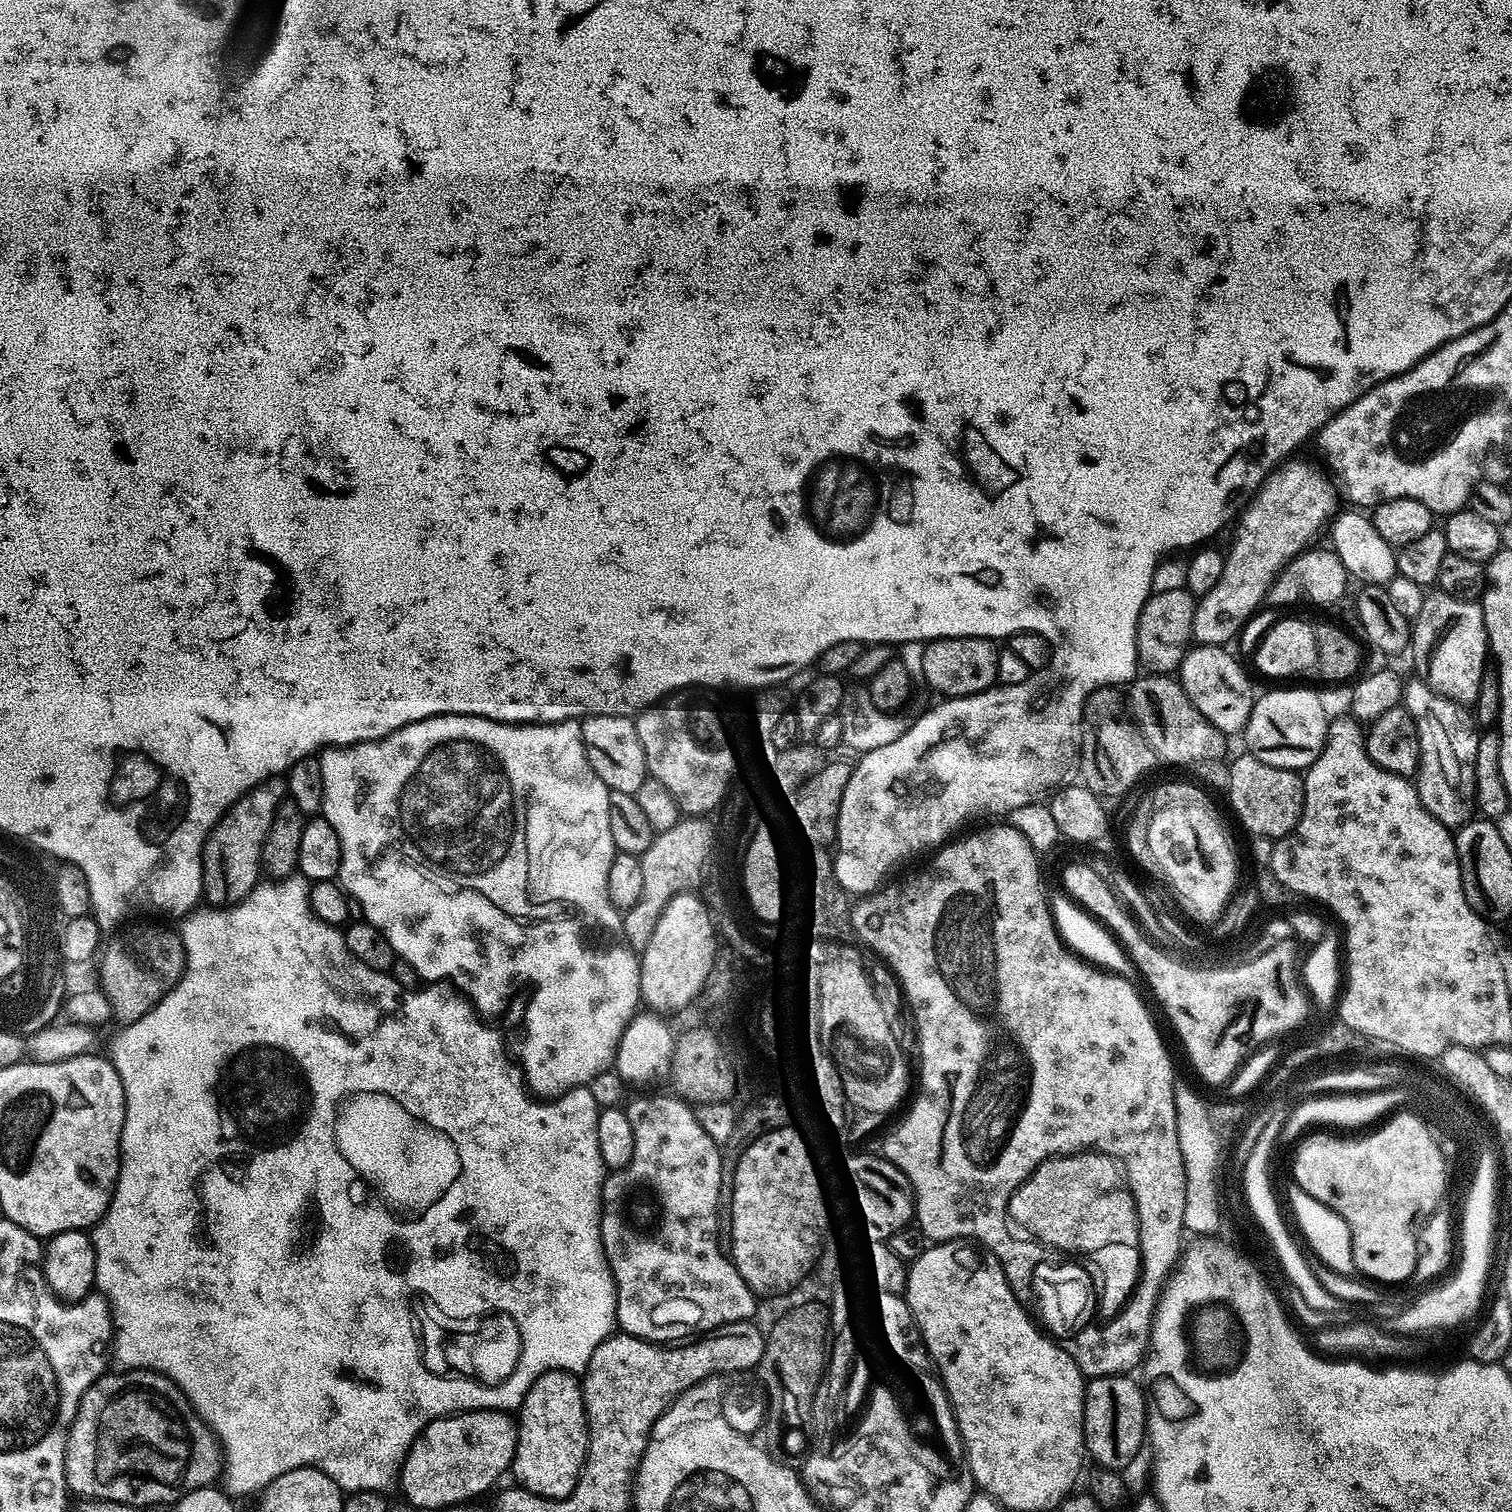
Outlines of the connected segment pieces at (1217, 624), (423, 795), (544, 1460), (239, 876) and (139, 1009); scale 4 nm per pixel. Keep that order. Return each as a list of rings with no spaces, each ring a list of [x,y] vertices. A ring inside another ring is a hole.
[[[1292,463],[1281,464],[1240,513],[1232,549],[1226,552],[1222,578],[1214,590],[1196,602],[1192,639],[1197,645],[1224,646],[1229,643],[1227,640],[1234,639],[1240,627],[1255,614],[1256,607],[1265,603],[1277,574],[1315,541],[1312,539],[1323,530],[1324,523],[1326,528],[1333,519],[1338,501],[1333,483],[1326,476],[1312,472],[1306,464]]]
[[[431,716],[429,720],[419,720],[413,724],[408,724],[405,728],[400,728],[397,732],[382,737],[381,740],[366,740],[362,744],[349,744],[347,746],[329,746],[319,753],[318,759],[322,766],[322,794],[324,795],[322,816],[323,819],[330,822],[330,826],[334,826],[334,830],[338,834],[338,842],[342,846],[342,862],[340,863],[338,883],[347,895],[358,898],[362,902],[364,919],[373,924],[384,935],[386,942],[390,942],[390,946],[396,951],[399,959],[410,962],[410,966],[414,966],[414,970],[419,974],[421,981],[444,982],[440,980],[448,979],[454,987],[461,988],[461,990],[456,990],[467,997],[477,1013],[498,1011],[503,1006],[504,999],[508,996],[508,988],[514,987],[515,984],[533,984],[532,997],[529,998],[528,1005],[524,1008],[524,1045],[520,1048],[521,1065],[519,1064],[527,1087],[537,1097],[555,1098],[563,1092],[569,1092],[571,1088],[579,1088],[591,1082],[596,1073],[607,1065],[604,1063],[607,1060],[609,1063],[614,1052],[614,1041],[617,1039],[625,1021],[637,1013],[639,1008],[636,1007],[641,1007],[642,997],[640,995],[637,959],[634,956],[632,958],[628,952],[619,952],[616,948],[608,949],[604,945],[604,936],[600,933],[600,908],[596,903],[599,902],[600,898],[602,900],[605,876],[608,874],[609,864],[612,863],[614,857],[611,834],[608,831],[608,809],[606,810],[606,804],[608,802],[609,805],[610,802],[610,790],[604,785],[602,778],[598,778],[598,774],[594,774],[594,770],[586,758],[580,720],[576,718],[560,720],[556,724],[541,724],[539,722],[504,724],[501,720],[488,720],[485,716]]]
[[[570,1372],[542,1374],[524,1395],[518,1415],[520,1415],[520,1420],[518,1416],[516,1453],[512,1459],[510,1476],[517,1480],[515,1483],[525,1493],[544,1496],[548,1500],[564,1500],[574,1490],[588,1453],[588,1419],[584,1413],[584,1393],[581,1381]]]
[[[283,775],[269,776],[258,786],[250,789],[238,802],[234,802],[223,818],[212,827],[204,843],[204,895],[203,899],[211,907],[226,908],[245,900],[256,888],[262,876],[260,859],[262,846],[266,842],[266,834],[270,834],[270,822],[274,822],[274,814],[278,806],[286,799],[286,780]]]
[[[144,924],[141,928],[132,928],[129,932],[123,932],[116,934],[121,934],[121,936],[113,935],[111,937],[113,940],[109,944],[107,941],[99,957],[101,960],[98,984],[103,991],[108,993],[108,1001],[112,1003],[113,1017],[117,1021],[120,1019],[124,1020],[123,1022],[131,1022],[142,1018],[150,1010],[154,1010],[158,1002],[162,1002],[162,998],[166,998],[166,994],[174,990],[174,986],[184,973],[184,944],[180,940],[179,931],[172,929],[171,932],[170,929],[159,928],[156,924]]]

